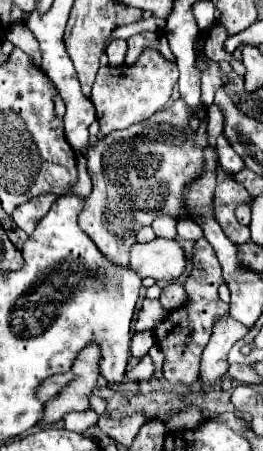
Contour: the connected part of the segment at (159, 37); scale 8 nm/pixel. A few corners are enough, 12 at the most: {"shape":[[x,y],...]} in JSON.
{"shape":[[144,31],[128,41],[126,65],[134,65],[144,49],[156,49],[174,61],[164,31]]}

